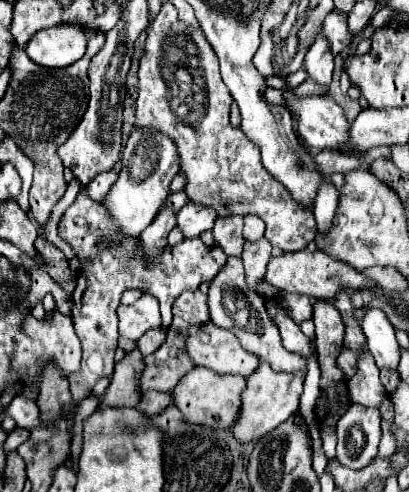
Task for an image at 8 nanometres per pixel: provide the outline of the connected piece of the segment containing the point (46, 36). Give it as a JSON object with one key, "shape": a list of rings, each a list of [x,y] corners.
{"shape":[[[62,24],[34,34],[26,46],[26,54],[38,66],[64,68],[84,56],[86,42],[86,32],[80,26]]]}

